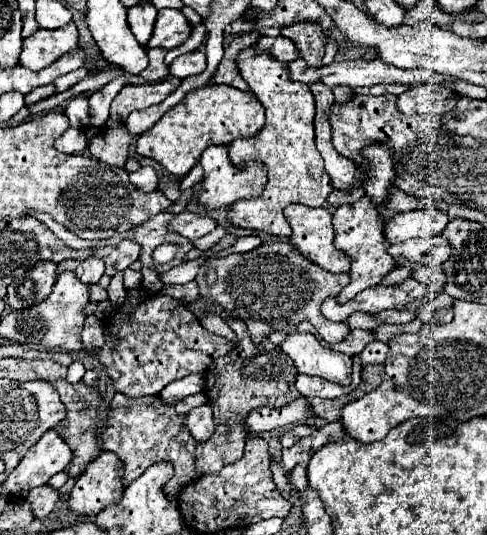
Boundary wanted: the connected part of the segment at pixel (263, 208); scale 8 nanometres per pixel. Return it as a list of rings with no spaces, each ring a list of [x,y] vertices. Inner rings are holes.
[[[248,47],[238,57],[238,69],[250,91],[262,101],[266,109],[266,125],[256,137],[236,139],[228,151],[234,165],[244,165],[244,161],[262,163],[268,171],[268,183],[264,191],[254,199],[236,201],[226,219],[234,227],[264,231],[280,239],[290,237],[290,225],[284,219],[282,211],[290,203],[304,203],[308,207],[322,207],[330,195],[332,181],[324,169],[324,161],[314,145],[314,97],[306,83],[294,83],[288,75],[288,67],[268,53],[254,53],[254,47]]]

